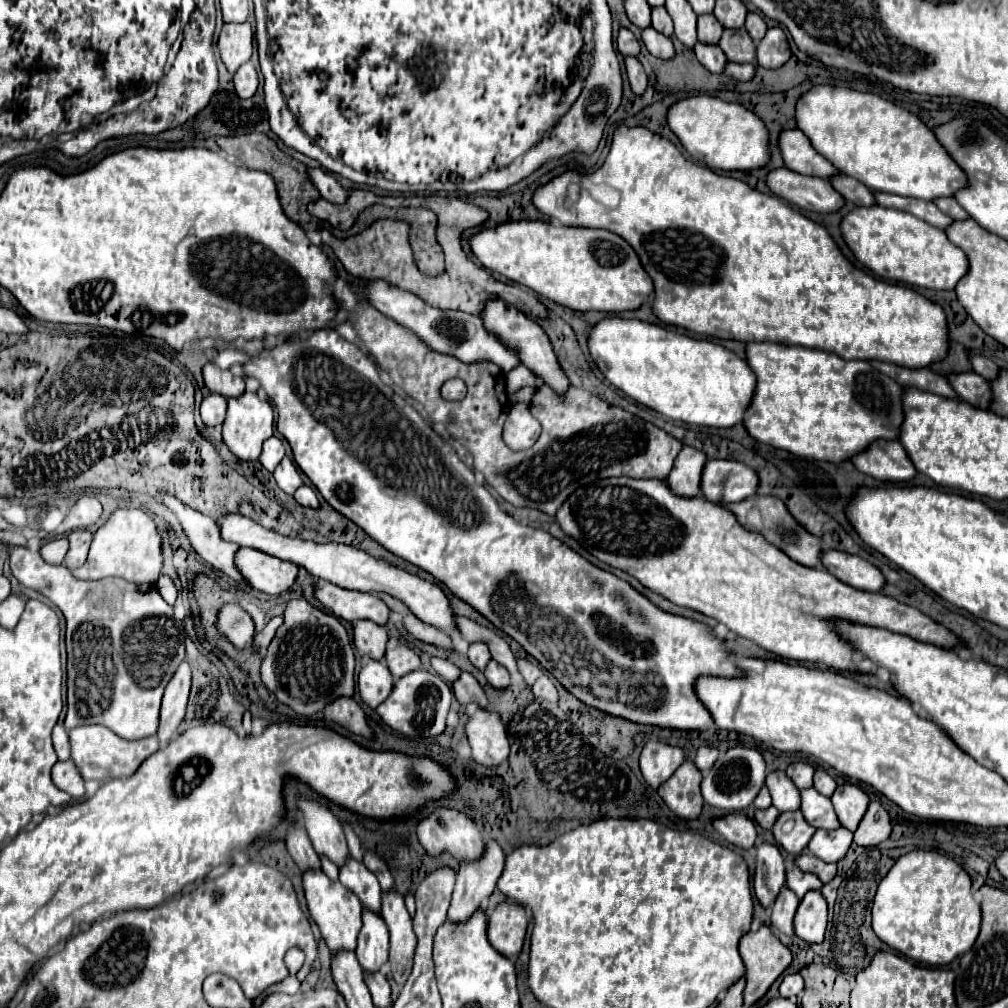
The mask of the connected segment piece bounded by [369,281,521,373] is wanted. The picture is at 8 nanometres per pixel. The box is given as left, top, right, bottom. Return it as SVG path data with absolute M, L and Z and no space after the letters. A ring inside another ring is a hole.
M373 281L369 285L369 299L375 309L379 309L383 315L391 317L401 327L415 333L423 343L427 343L427 347L431 351L451 355L467 365L489 361L489 363L495 363L503 373L509 373L513 367L517 367L521 363L519 351L507 347L495 333L489 333L483 325L481 315L471 315L471 313L463 313L463 311L455 311L455 309L435 309L435 307L427 305L415 293L399 289L385 281Z

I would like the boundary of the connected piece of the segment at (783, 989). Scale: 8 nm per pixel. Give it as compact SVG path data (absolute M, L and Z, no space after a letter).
M799 973L795 975L787 975L783 981L781 981L781 987L779 987L779 995L785 997L785 999L795 999L801 991L803 991L805 983L803 983L803 977Z

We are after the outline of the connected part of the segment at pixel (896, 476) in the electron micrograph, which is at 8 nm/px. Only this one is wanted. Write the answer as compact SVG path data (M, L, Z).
M875 441L867 453L859 453L851 461L861 473L883 483L905 483L917 475L915 465L899 441Z

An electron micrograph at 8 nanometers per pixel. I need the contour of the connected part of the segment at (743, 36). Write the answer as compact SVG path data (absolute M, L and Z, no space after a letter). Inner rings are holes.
M725 29L719 47L733 63L753 63L755 43L745 29Z

